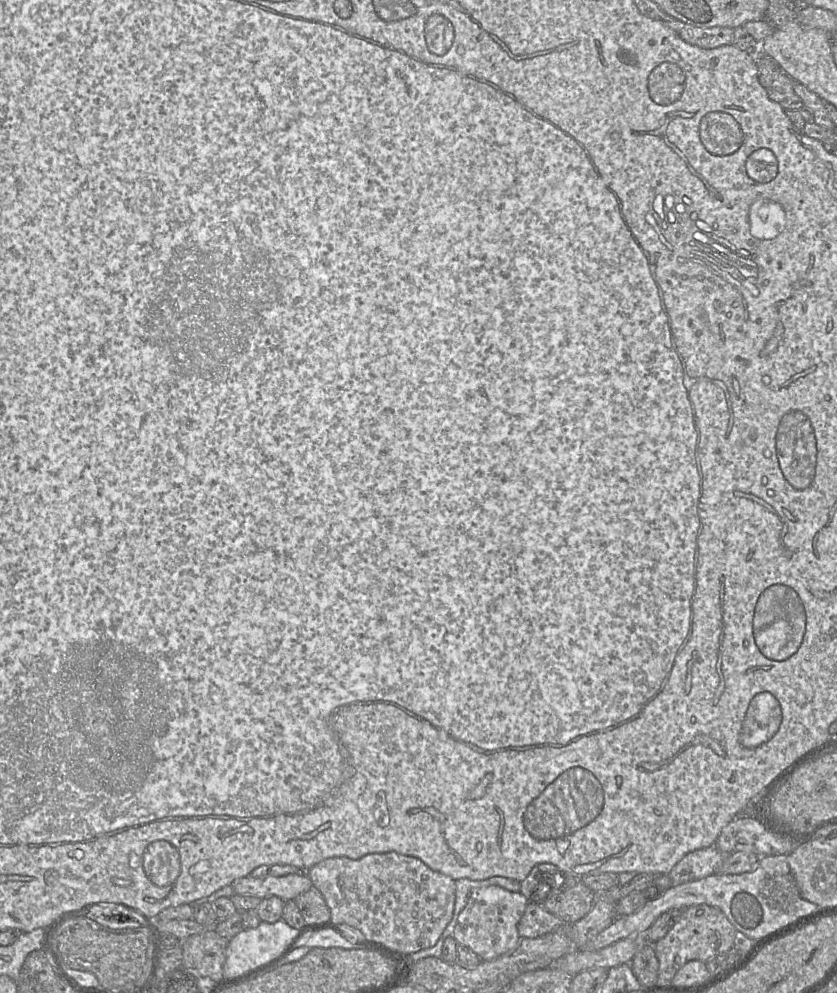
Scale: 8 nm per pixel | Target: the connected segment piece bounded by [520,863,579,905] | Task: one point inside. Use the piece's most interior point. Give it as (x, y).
(545, 879)

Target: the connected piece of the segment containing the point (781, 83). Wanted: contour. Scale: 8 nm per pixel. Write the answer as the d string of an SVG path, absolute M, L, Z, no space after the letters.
M758 52L755 56L758 79L771 100L779 103L785 110L800 110L804 104L795 93L794 80L770 56Z

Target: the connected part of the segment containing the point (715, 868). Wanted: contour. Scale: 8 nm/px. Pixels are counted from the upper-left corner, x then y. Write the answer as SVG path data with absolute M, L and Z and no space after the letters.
M714 845L698 849L686 854L668 875L673 886L699 880L719 873L724 858Z

